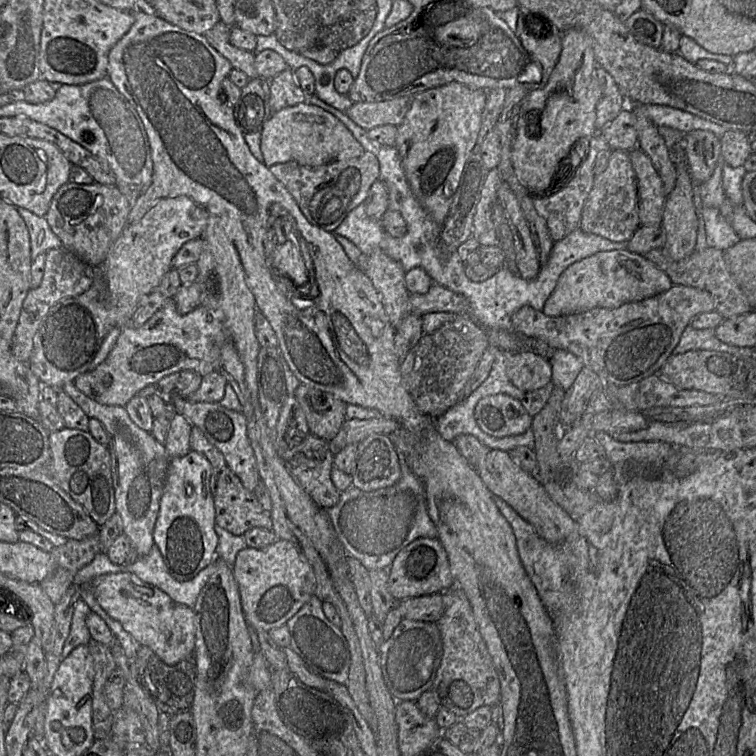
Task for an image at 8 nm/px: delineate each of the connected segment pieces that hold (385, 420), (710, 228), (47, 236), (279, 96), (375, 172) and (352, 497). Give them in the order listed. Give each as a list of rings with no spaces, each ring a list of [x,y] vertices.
[[[388,417],[347,419],[337,435],[329,441],[330,449],[333,454],[336,454],[349,444],[361,443],[372,434],[389,435],[400,428],[402,427],[397,420]]]
[[[702,207],[700,216],[704,222],[708,247],[725,251],[741,240],[718,209]]]
[[[22,207],[16,208],[29,232],[32,259],[36,258],[39,254],[45,254],[48,250],[63,247],[61,240],[52,231],[44,216],[37,216]]]
[[[287,68],[269,82],[271,115],[283,108],[306,101],[307,96],[298,85],[294,70]]]
[[[364,151],[358,158],[334,160],[317,167],[288,161],[272,165],[269,170],[293,196],[306,219],[332,233],[351,210],[366,200],[371,185],[379,179],[380,165],[374,154]]]
[[[401,461],[401,476],[394,485],[369,492],[351,485],[340,492],[337,504],[327,512],[346,554],[358,560],[368,571],[389,568],[396,555],[418,538],[437,538],[437,528],[427,510],[424,484],[404,461]]]

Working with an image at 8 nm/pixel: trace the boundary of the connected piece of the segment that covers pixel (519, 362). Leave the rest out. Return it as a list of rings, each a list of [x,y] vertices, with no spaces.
[[[522,350],[506,353],[506,373],[513,385],[527,393],[551,381],[552,366],[549,358]]]

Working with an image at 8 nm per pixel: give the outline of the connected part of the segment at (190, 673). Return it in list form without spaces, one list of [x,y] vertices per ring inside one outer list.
[[[138,645],[134,657],[136,677],[143,689],[158,703],[160,712],[173,716],[179,711],[189,710],[195,691],[196,666],[193,659],[167,665],[148,647]]]

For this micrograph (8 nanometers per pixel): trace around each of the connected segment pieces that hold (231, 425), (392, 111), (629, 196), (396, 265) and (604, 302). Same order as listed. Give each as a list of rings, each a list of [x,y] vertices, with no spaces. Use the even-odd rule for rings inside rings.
[[[167,396],[172,411],[186,417],[189,422],[199,428],[206,439],[224,456],[226,466],[241,480],[244,488],[254,491],[259,479],[254,451],[247,436],[247,423],[241,412],[223,407],[220,403],[193,402],[188,396]]]
[[[406,95],[385,101],[356,102],[345,114],[365,130],[386,124],[399,126],[412,101],[413,95]]]
[[[612,149],[606,169],[594,177],[592,189],[582,209],[578,229],[613,242],[628,242],[640,226],[637,181],[629,151]]]
[[[375,248],[367,255],[367,263],[361,270],[372,281],[390,323],[397,329],[408,312],[410,295],[405,285],[405,271],[401,263]]]
[[[628,249],[601,251],[571,264],[562,272],[542,312],[558,317],[593,308],[614,309],[666,292],[672,285],[669,276],[641,254]]]

